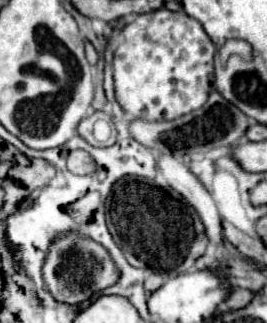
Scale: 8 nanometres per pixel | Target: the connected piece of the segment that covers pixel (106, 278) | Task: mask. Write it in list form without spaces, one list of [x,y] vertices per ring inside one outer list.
[[[69,231],[55,241],[51,241],[47,249],[47,257],[43,263],[43,285],[51,293],[51,297],[59,303],[79,307],[83,301],[89,301],[95,293],[103,293],[103,289],[115,285],[121,277],[119,267],[111,259],[109,251],[93,241],[89,235],[79,231]]]

